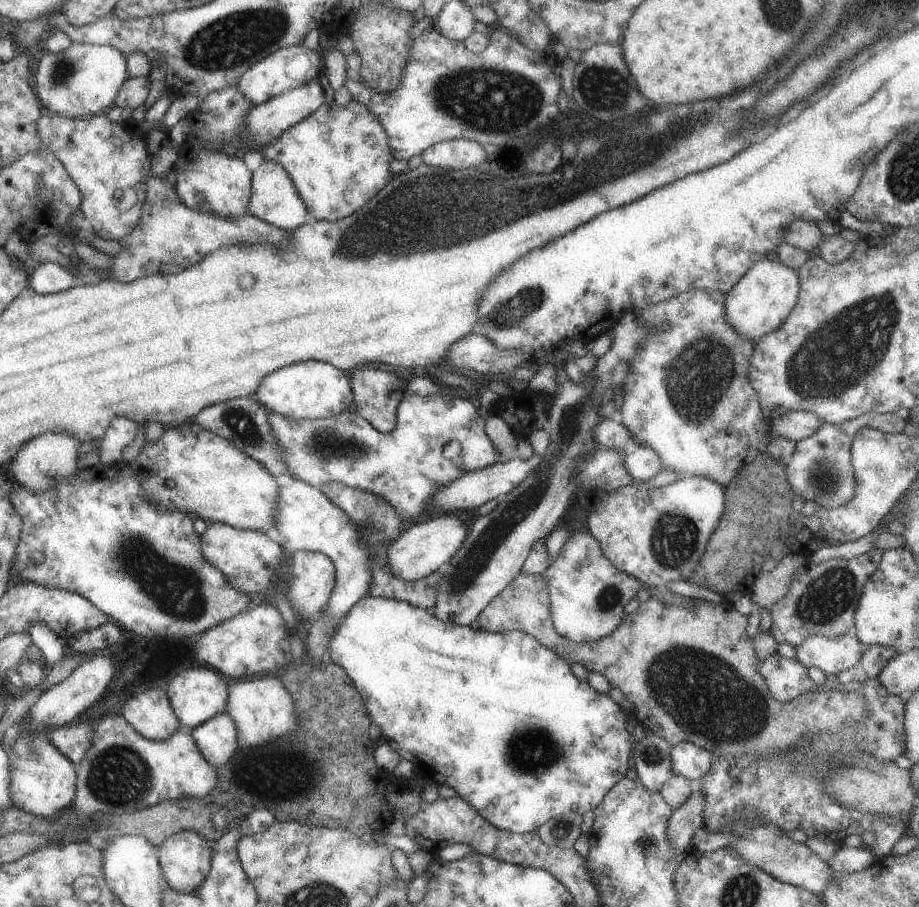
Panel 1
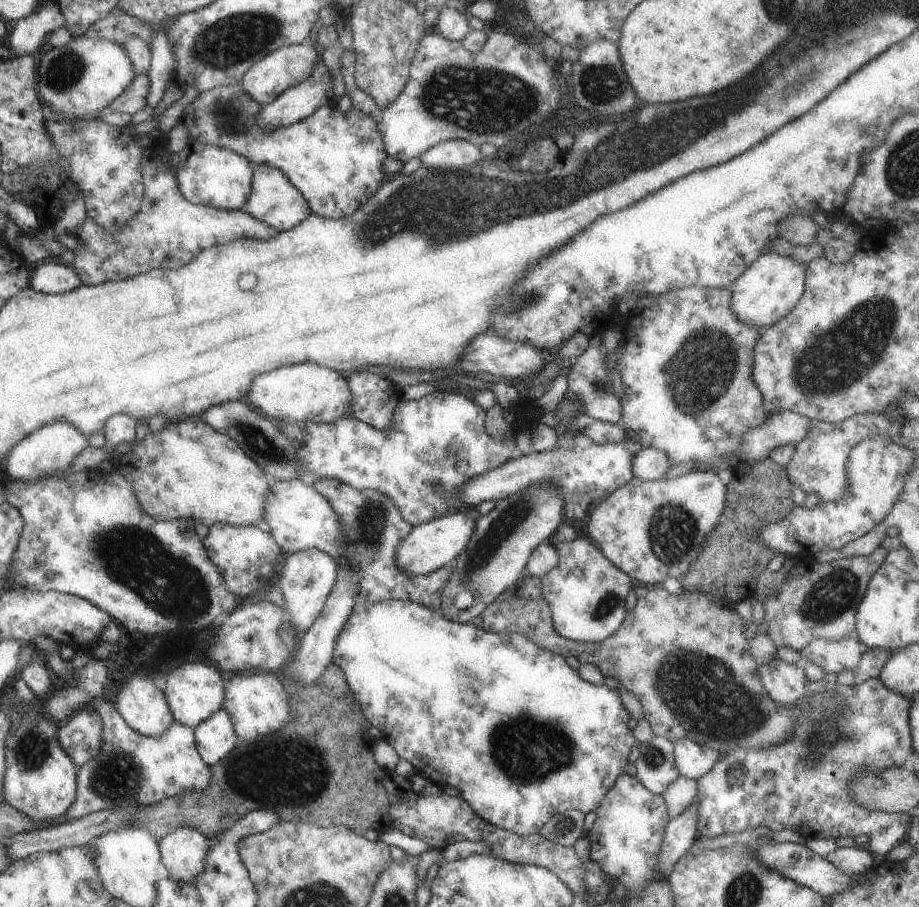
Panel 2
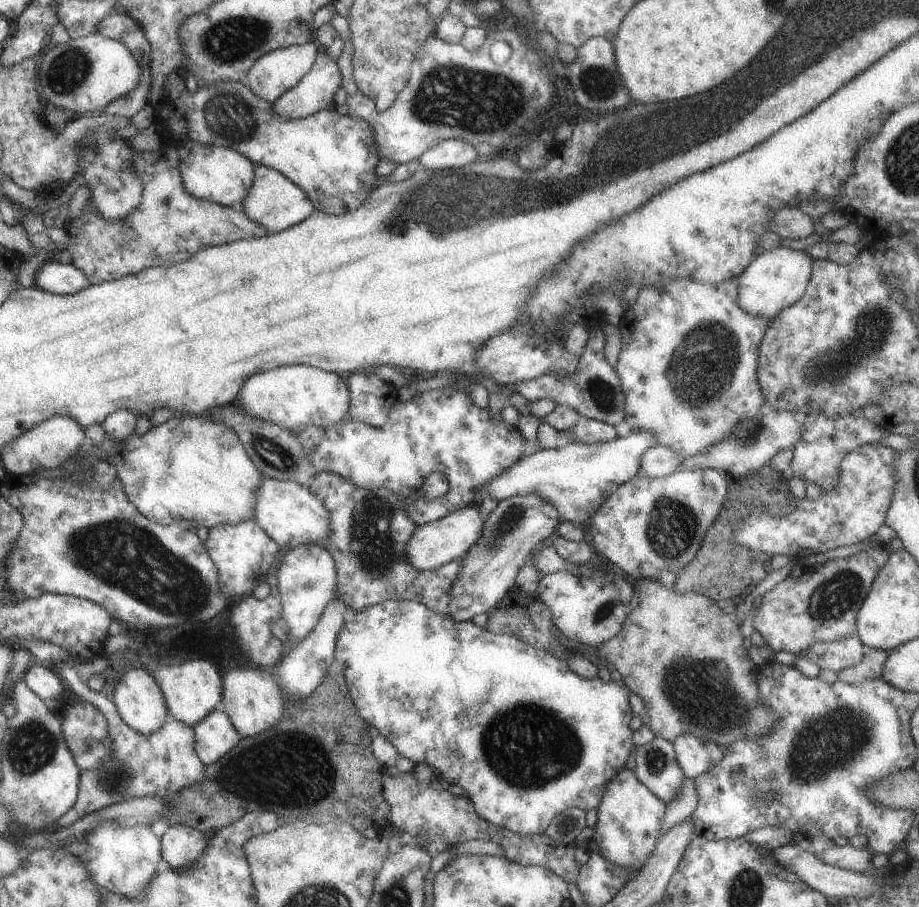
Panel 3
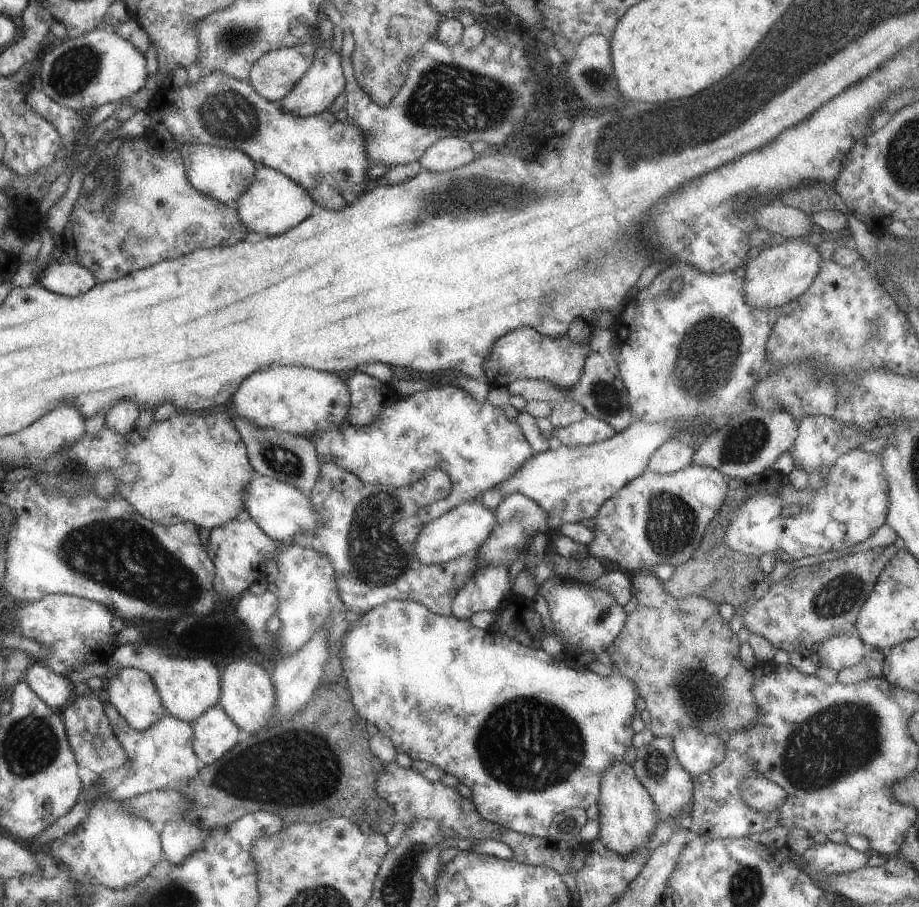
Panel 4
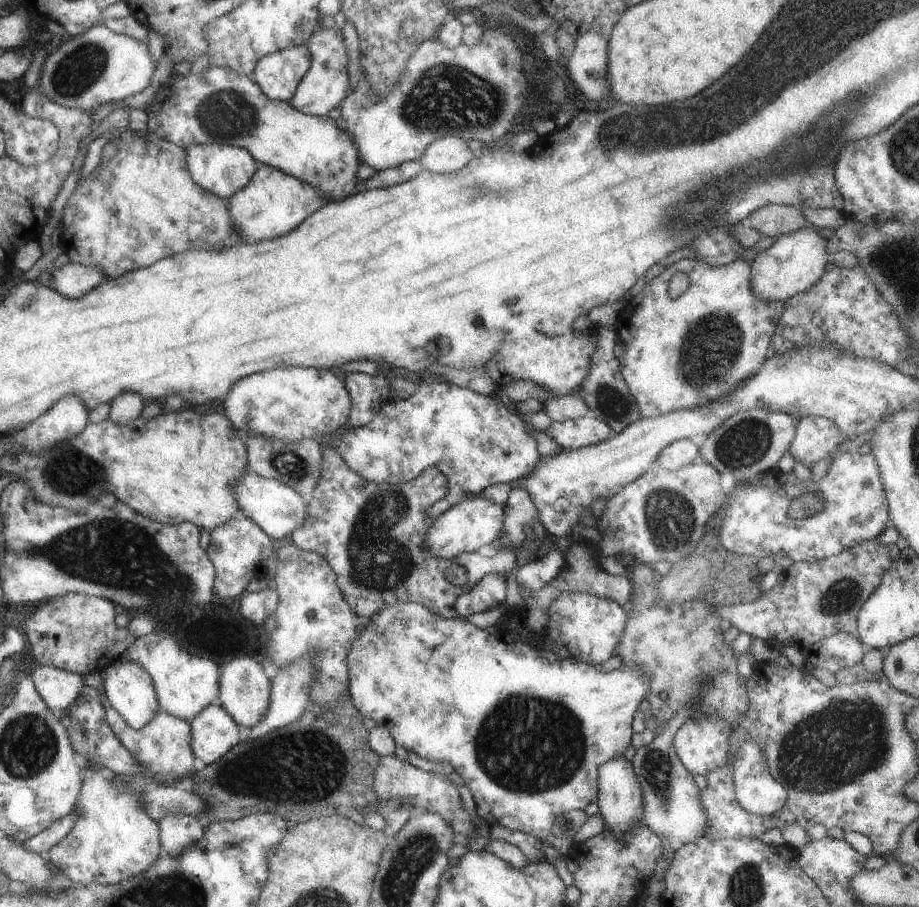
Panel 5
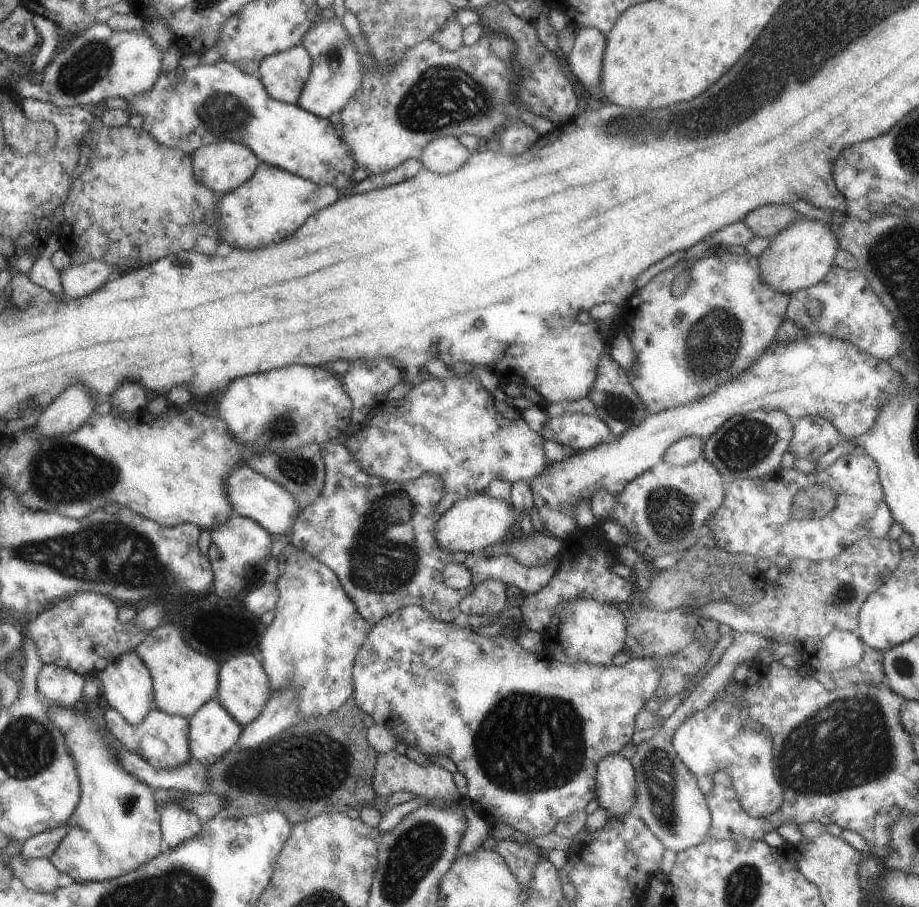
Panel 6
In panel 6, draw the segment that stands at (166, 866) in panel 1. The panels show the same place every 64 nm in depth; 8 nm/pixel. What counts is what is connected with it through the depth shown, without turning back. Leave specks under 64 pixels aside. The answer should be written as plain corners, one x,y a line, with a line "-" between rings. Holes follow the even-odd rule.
171,802
163,804
163,810
159,814
159,830
162,848
169,850
179,846
181,842
195,838
201,832
203,821
192,812
187,812

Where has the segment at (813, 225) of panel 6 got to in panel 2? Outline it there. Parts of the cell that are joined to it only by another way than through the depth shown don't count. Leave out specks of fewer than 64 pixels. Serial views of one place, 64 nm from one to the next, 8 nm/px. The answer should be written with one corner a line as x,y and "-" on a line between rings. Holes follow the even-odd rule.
763,251
749,266
747,270
729,286
731,300
729,300
729,310
741,320
759,330
763,334
771,324
775,324
779,318
783,318
801,294
803,294
803,284
805,283
805,265
799,264
797,260
775,254
775,252

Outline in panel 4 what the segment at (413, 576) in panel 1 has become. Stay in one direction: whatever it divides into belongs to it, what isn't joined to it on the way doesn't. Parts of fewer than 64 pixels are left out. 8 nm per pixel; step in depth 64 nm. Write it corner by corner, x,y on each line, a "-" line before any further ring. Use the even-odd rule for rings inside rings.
478,498
468,500
422,525
413,544
413,554
417,562
423,566
443,564
462,554
477,550
487,540
493,528
495,528
494,508
485,508

